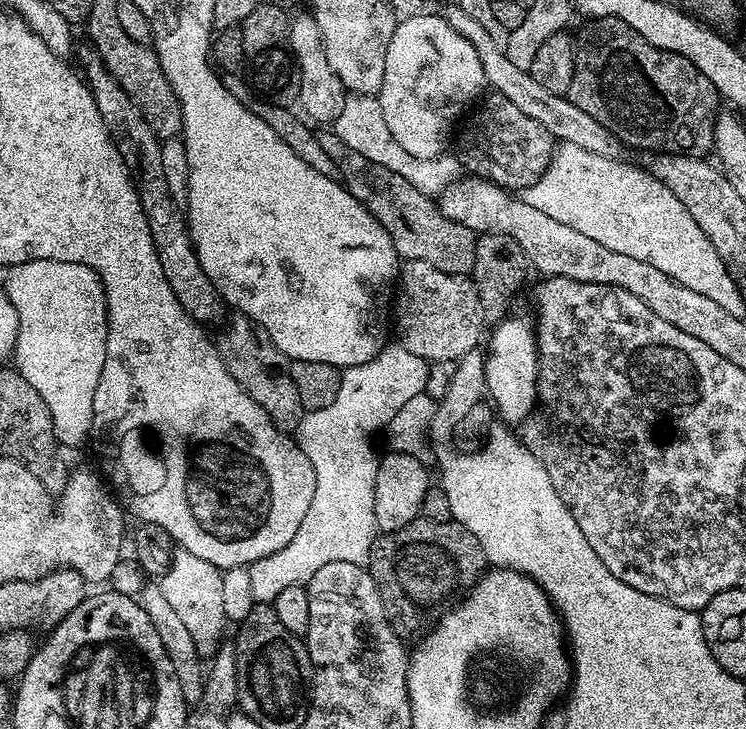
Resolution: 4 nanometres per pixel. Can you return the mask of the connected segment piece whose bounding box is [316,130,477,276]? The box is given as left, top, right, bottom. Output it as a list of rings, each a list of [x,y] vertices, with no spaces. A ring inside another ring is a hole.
[[[320,130],[316,136],[322,149],[334,160],[348,193],[380,223],[386,234],[390,234],[390,242],[394,242],[394,250],[401,261],[430,262],[434,270],[455,276],[471,273],[477,233],[462,226],[462,222],[454,222],[454,218],[446,218],[439,203],[433,197],[422,194],[422,190],[414,190],[402,174],[394,174],[394,170],[386,170],[386,166],[370,162],[370,158],[358,154],[358,150],[350,150],[346,142],[336,139],[335,131]]]

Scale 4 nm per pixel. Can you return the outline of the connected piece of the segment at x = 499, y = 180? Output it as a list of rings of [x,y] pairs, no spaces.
[[[495,94],[489,97],[489,100],[481,99],[480,109],[476,113],[473,111],[463,121],[455,141],[455,151],[461,165],[467,171],[469,168],[473,177],[489,180],[499,188],[523,190],[531,186],[552,161],[553,136],[548,133],[546,126],[534,122],[534,118],[528,117],[527,114],[522,114],[522,110],[518,110],[518,106],[510,102],[510,98]]]

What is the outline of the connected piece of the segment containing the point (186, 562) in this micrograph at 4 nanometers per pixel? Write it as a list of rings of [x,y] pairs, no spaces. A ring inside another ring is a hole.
[[[183,550],[173,551],[172,554],[172,607],[182,617],[182,623],[190,629],[194,642],[201,657],[208,658],[208,655],[217,651],[221,643],[220,635],[224,632],[226,621],[222,610],[222,578],[223,571],[215,568],[210,562],[197,558]]]

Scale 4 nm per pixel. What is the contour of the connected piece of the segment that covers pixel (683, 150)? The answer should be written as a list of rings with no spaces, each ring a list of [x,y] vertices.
[[[607,16],[597,20],[589,19],[585,24],[588,25],[574,36],[576,57],[574,58],[574,78],[566,93],[568,100],[590,114],[590,117],[596,119],[602,126],[608,128],[623,145],[628,146],[629,143],[632,143],[638,148],[660,148],[656,150],[664,154],[704,154],[704,151],[709,151],[712,148],[712,131],[718,115],[718,107],[716,108],[718,93],[710,82],[710,78],[706,78],[706,74],[702,74],[702,70],[698,70],[698,66],[694,66],[694,62],[682,58],[682,54],[674,54],[666,50],[658,50],[658,46],[650,46],[650,42],[646,42],[646,38],[642,38],[642,34],[630,30],[630,26],[626,26],[626,22],[622,22],[618,18]]]

